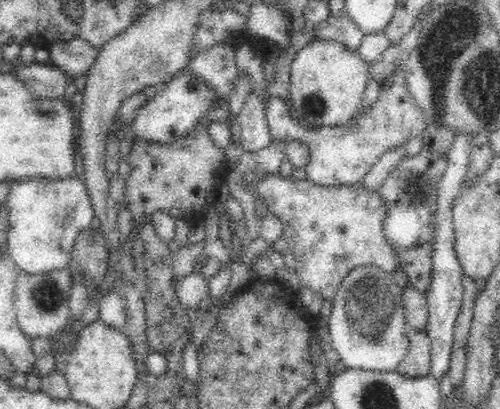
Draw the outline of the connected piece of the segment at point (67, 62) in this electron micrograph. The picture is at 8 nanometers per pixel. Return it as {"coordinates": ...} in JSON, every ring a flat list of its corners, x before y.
{"coordinates":[[80,37,70,39,70,41,58,39,48,51,52,55,54,65,60,71,64,71,68,77,74,77,74,79,78,75,86,75,86,71,94,65,98,57,98,51]]}

